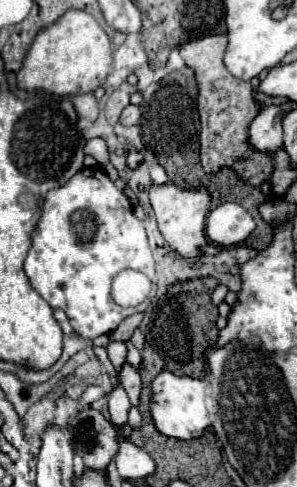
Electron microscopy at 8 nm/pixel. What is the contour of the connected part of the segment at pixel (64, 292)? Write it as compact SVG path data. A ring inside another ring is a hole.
M84 167L64 187L48 191L42 207L42 217L32 233L32 249L24 261L24 271L32 287L52 307L58 307L66 313L78 337L96 339L100 335L110 335L128 315L142 313L148 307L148 301L132 309L122 309L120 305L114 303L110 295L110 285L112 279L124 269L142 271L152 279L152 285L156 285L154 259L148 247L144 223L134 215L130 199L124 195L124 191L116 189L116 185L108 179L108 175L100 167L92 167L92 169Z

